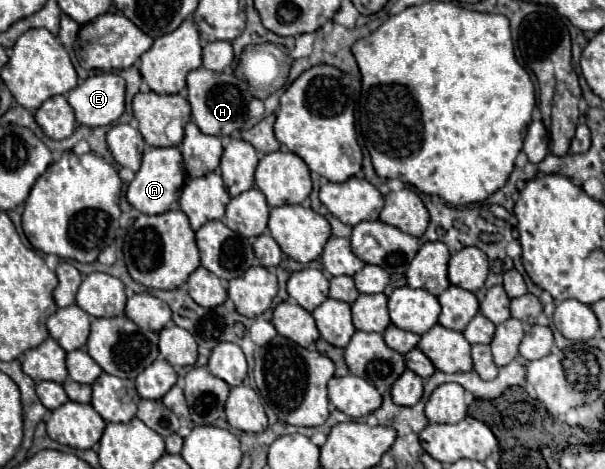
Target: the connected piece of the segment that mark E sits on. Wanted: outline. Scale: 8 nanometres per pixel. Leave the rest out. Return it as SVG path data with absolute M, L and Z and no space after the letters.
M98 73L82 81L76 89L72 89L66 99L72 105L76 113L76 121L86 127L100 127L100 125L112 125L122 113L124 113L124 93L126 83L116 73Z

